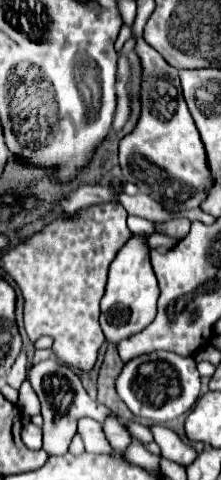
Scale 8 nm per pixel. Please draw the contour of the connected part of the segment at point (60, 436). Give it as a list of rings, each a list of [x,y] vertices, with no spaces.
[[[44,360],[30,370],[28,378],[30,378],[30,384],[32,384],[41,403],[41,415],[44,419],[44,450],[50,456],[62,456],[68,452],[70,440],[76,434],[76,424],[80,418],[88,416],[98,422],[104,422],[108,416],[112,416],[110,408],[92,400],[86,394],[78,374],[70,366],[66,366],[64,362]]]

